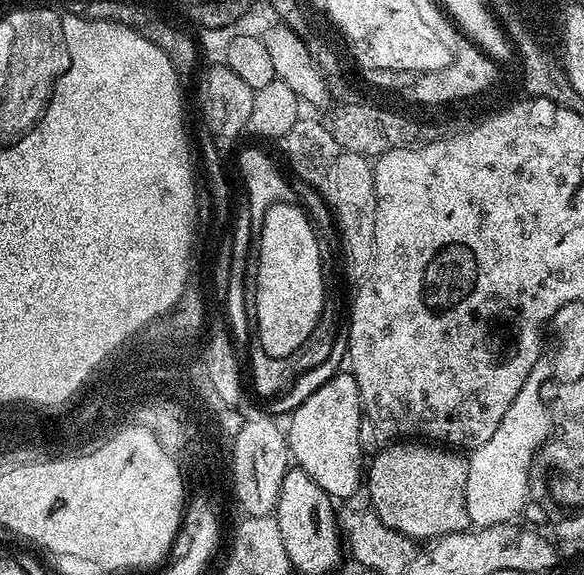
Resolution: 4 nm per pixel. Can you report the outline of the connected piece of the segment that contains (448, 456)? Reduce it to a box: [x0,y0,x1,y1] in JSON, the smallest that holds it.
[367,440,471,540]

